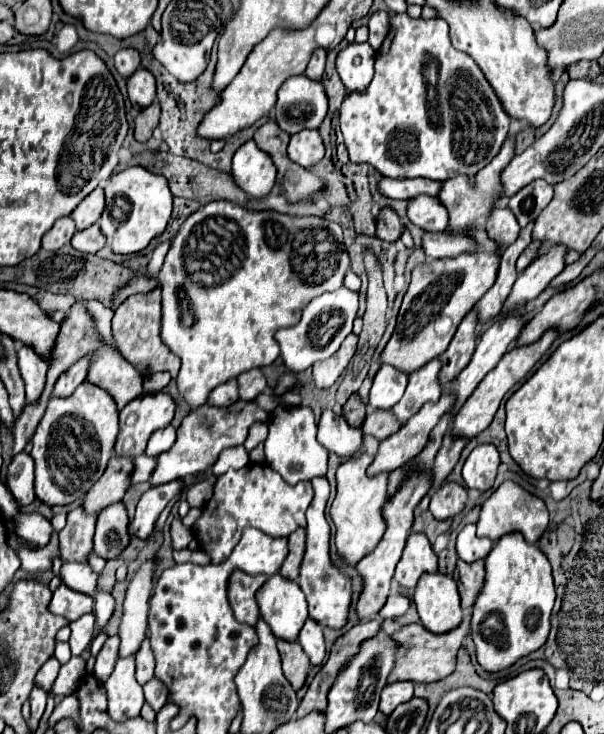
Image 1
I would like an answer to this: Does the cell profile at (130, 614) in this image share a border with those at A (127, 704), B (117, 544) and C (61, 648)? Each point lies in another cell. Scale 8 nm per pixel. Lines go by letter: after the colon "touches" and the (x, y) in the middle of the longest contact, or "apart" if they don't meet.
A: touches (128, 656)
B: apart
C: apart

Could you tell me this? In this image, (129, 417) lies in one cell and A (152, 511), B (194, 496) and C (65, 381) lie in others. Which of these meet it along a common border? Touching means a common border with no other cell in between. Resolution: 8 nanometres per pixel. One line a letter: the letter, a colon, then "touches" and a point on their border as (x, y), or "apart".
A: apart
B: apart
C: apart

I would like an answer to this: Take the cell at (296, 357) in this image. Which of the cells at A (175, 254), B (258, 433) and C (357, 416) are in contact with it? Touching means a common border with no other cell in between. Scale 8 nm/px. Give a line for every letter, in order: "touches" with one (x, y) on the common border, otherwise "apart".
A: touches (300, 316)
B: apart
C: apart

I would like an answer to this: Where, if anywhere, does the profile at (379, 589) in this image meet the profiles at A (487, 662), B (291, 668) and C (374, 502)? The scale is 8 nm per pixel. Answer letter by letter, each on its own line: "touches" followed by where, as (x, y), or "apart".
A: apart
B: apart
C: touches (380, 538)

